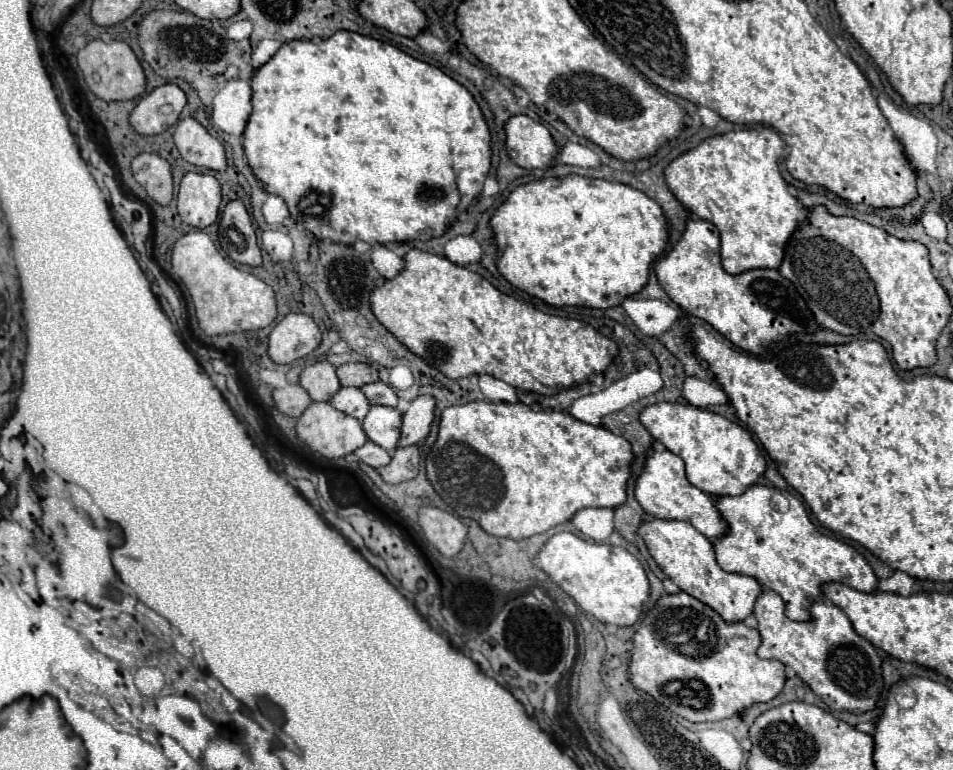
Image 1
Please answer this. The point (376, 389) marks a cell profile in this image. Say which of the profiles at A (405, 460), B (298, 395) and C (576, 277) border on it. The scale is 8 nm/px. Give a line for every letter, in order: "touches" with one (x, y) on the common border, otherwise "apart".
A: apart
B: apart
C: apart

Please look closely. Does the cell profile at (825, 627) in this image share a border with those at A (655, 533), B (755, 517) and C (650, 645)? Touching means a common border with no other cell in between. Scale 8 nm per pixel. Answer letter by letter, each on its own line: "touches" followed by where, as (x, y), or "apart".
A: touches (755, 600)
B: touches (784, 607)
C: touches (768, 658)

